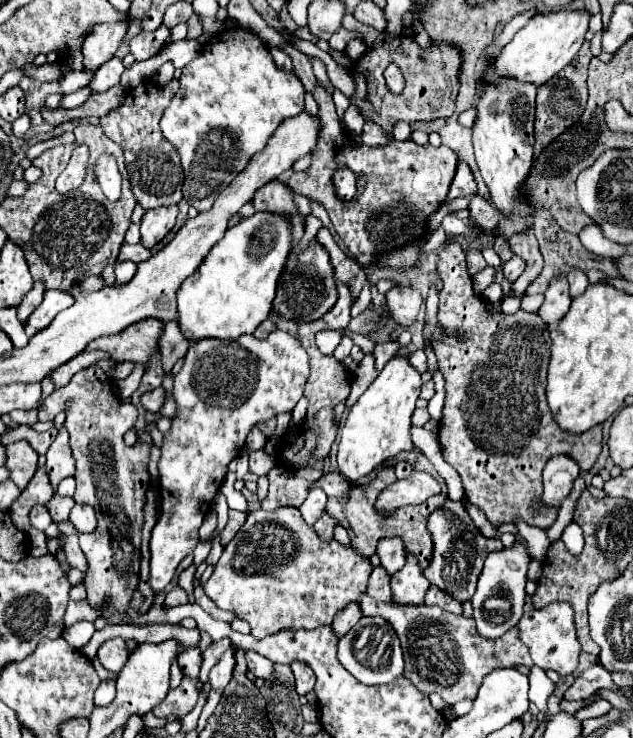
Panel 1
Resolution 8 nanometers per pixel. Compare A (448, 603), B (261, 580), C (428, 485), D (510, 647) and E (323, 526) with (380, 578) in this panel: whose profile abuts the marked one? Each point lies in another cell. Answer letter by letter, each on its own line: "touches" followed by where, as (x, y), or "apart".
A: apart
B: touches (368, 579)
C: apart
D: touches (376, 599)
E: apart

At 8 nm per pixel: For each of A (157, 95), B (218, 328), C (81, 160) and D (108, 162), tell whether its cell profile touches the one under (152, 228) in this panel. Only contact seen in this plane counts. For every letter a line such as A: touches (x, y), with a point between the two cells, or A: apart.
A: touches (161, 205)
B: apart
C: apart
D: apart

